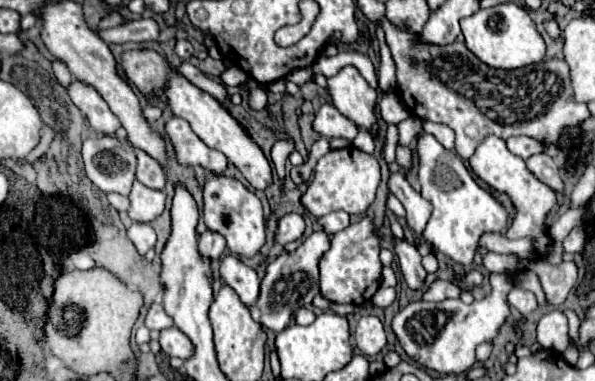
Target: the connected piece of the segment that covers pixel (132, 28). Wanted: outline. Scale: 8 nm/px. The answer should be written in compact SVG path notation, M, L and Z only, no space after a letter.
M142 16L138 20L122 24L118 28L98 32L98 36L108 44L110 42L116 42L116 44L120 44L120 42L148 42L148 40L158 40L160 26L150 16Z

